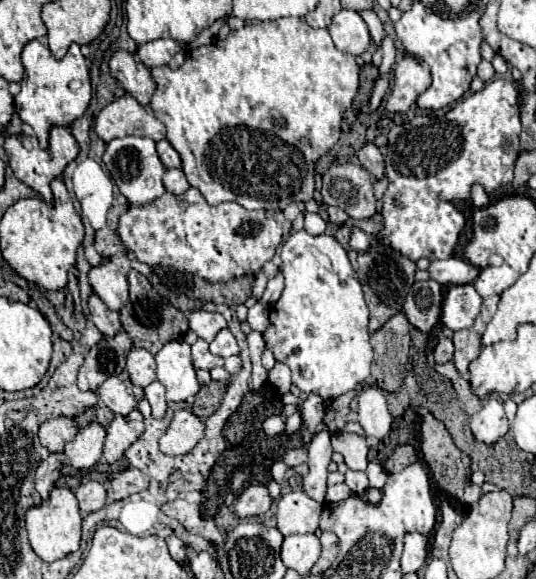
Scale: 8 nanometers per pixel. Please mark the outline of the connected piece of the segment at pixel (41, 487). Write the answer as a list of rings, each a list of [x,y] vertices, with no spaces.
[[[48,454],[48,458],[44,458],[34,474],[34,484],[38,494],[42,496],[42,500],[48,498],[48,492],[54,488],[54,482],[60,476],[60,468],[66,462],[64,454]]]

